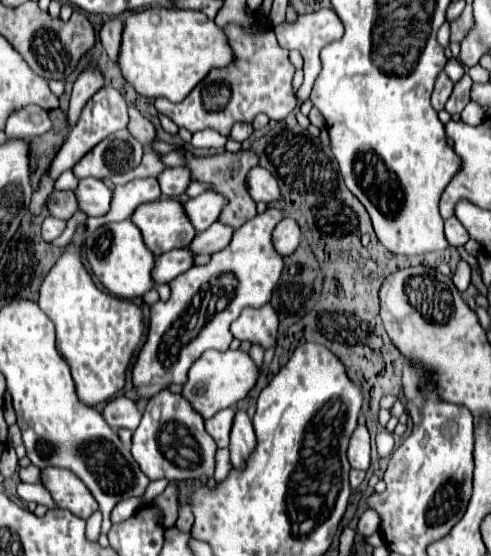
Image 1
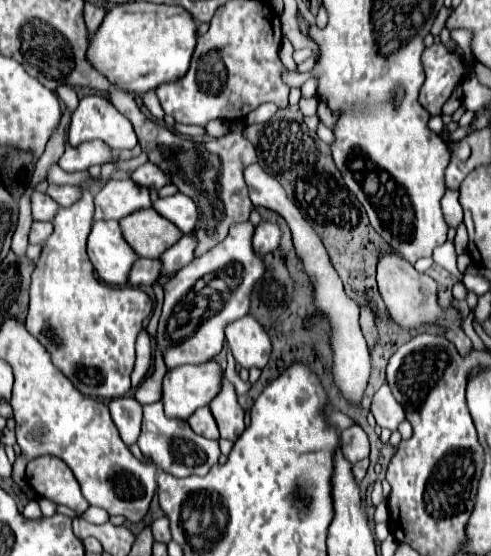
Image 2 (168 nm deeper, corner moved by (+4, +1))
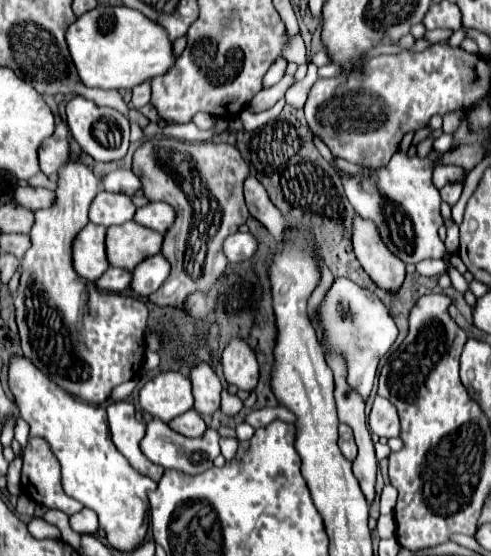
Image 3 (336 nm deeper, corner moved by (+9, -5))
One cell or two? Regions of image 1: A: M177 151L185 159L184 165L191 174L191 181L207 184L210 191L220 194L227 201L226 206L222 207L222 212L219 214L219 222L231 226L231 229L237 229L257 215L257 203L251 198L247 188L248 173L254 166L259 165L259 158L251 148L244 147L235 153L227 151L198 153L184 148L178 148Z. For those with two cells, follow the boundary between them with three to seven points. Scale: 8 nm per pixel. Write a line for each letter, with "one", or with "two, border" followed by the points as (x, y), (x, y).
A: one

